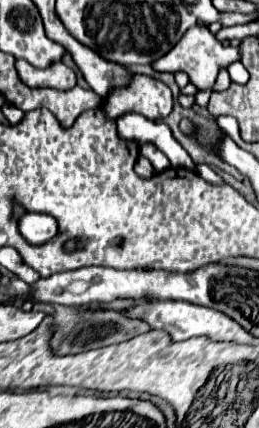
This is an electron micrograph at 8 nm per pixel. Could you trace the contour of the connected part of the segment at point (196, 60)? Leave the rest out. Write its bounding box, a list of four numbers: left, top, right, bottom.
[152,25,240,91]

